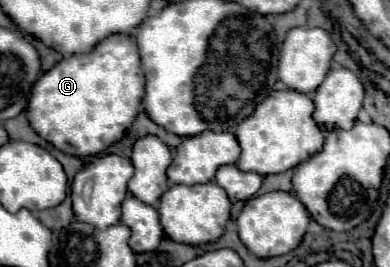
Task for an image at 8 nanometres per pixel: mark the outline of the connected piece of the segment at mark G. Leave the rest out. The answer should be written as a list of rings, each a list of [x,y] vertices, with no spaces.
[[[128,35],[102,39],[88,55],[72,55],[58,61],[32,87],[28,121],[32,129],[62,153],[90,157],[118,143],[138,115],[144,95],[138,45]]]

